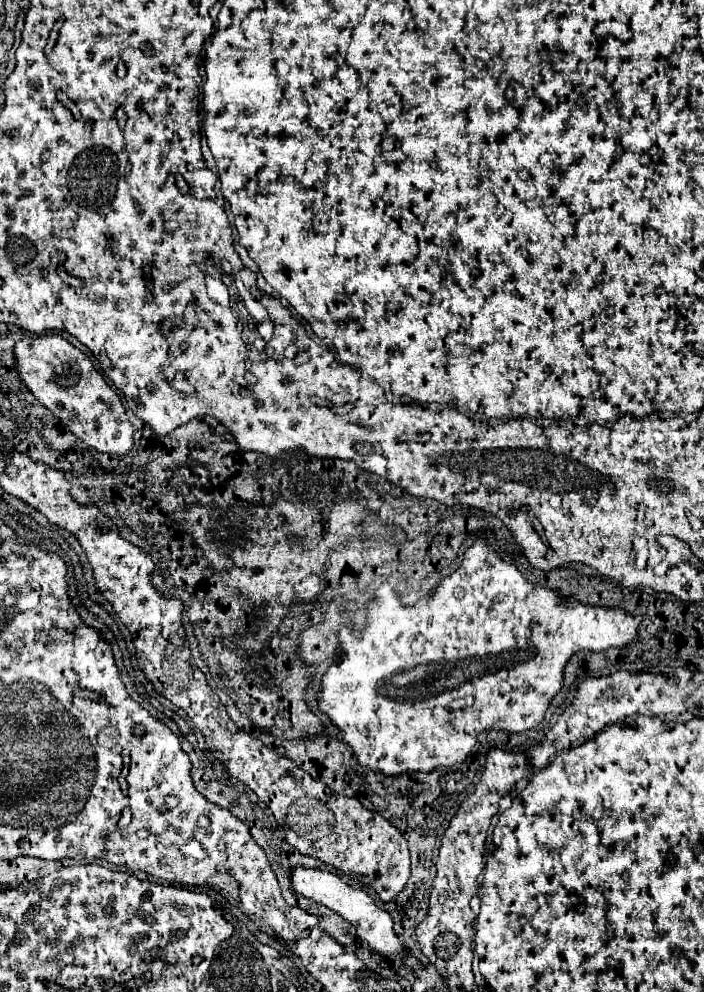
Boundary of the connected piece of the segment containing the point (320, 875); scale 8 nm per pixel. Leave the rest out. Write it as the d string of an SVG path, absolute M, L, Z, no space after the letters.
M303 866L291 868L289 880L291 880L291 890L293 890L295 894L299 894L299 896L303 896L303 898L309 898L309 900L315 900L315 902L319 902L319 904L331 908L335 914L339 914L339 916L345 918L347 922L351 922L351 924L355 926L355 930L357 930L357 938L359 938L363 944L367 944L373 952L377 952L377 954L381 954L381 956L389 956L389 958L403 958L403 962L405 962L409 968L413 968L413 970L421 968L421 964L419 964L413 956L409 956L409 950L401 944L399 936L395 936L391 916L389 916L385 910L381 910L381 908L375 904L375 900L373 900L367 892L363 892L363 890L359 890L359 888L347 886L347 884L339 878L339 874L335 874L335 872L317 870L317 868L303 868Z

